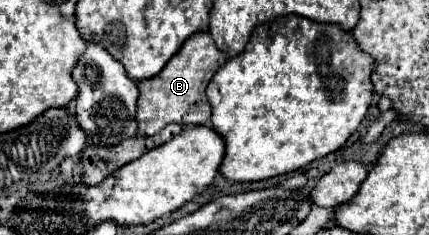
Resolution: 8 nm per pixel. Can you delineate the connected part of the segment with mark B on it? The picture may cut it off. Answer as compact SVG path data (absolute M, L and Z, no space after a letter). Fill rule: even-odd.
M208 31L194 33L184 41L184 47L166 63L166 67L152 79L140 81L140 97L138 97L138 133L140 135L156 135L166 125L178 123L182 127L188 125L208 125L210 123L210 103L206 99L206 87L212 75L226 63L226 53L220 51Z

